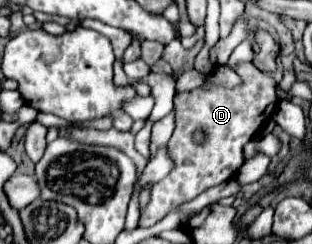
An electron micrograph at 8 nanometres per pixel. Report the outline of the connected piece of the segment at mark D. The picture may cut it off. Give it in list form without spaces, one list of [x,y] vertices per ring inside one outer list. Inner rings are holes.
[[[252,29],[254,39],[254,59],[252,63],[260,69],[254,69],[252,63],[242,63],[236,73],[242,77],[242,85],[234,89],[208,89],[208,91],[192,91],[180,93],[174,97],[176,107],[176,129],[172,139],[168,141],[168,153],[174,159],[172,173],[156,183],[150,191],[150,199],[146,207],[140,211],[138,227],[152,227],[162,221],[170,211],[178,209],[182,203],[192,201],[208,187],[230,181],[244,163],[244,145],[256,135],[256,131],[272,117],[274,111],[266,111],[278,103],[274,85],[276,81],[268,77],[276,69],[276,57],[280,53],[280,45],[272,39],[272,35],[264,29]],[[196,129],[206,131],[204,145],[196,145],[192,141],[192,133]]]

